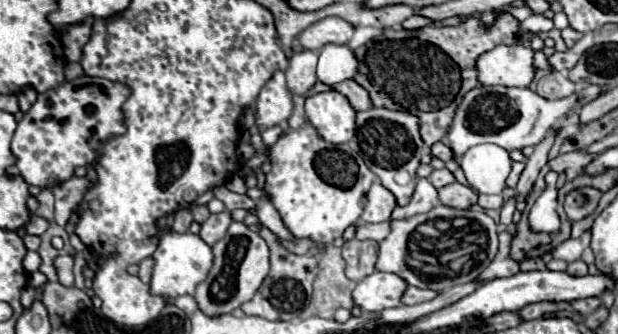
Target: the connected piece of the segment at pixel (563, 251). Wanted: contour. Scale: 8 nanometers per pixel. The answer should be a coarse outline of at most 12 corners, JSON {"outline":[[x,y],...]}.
{"outline":[[589,231],[553,249],[553,257],[571,263],[589,247]]}

